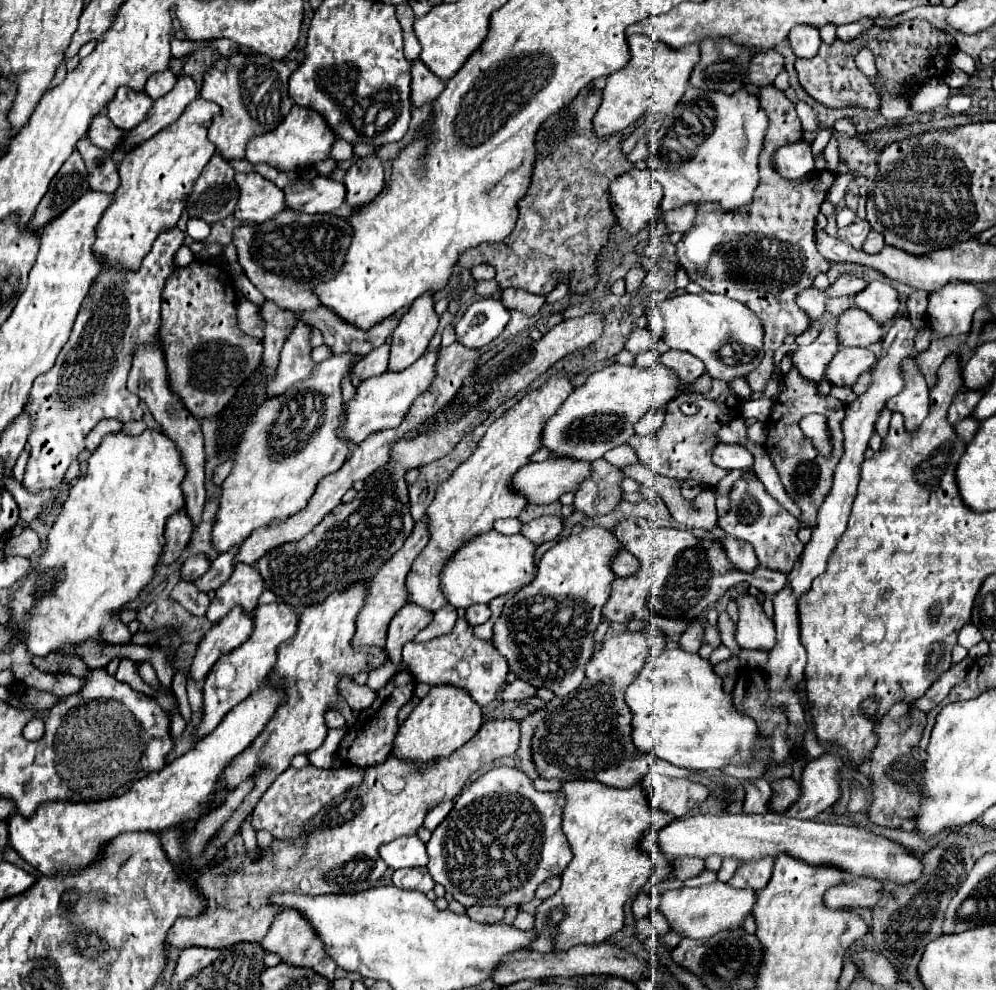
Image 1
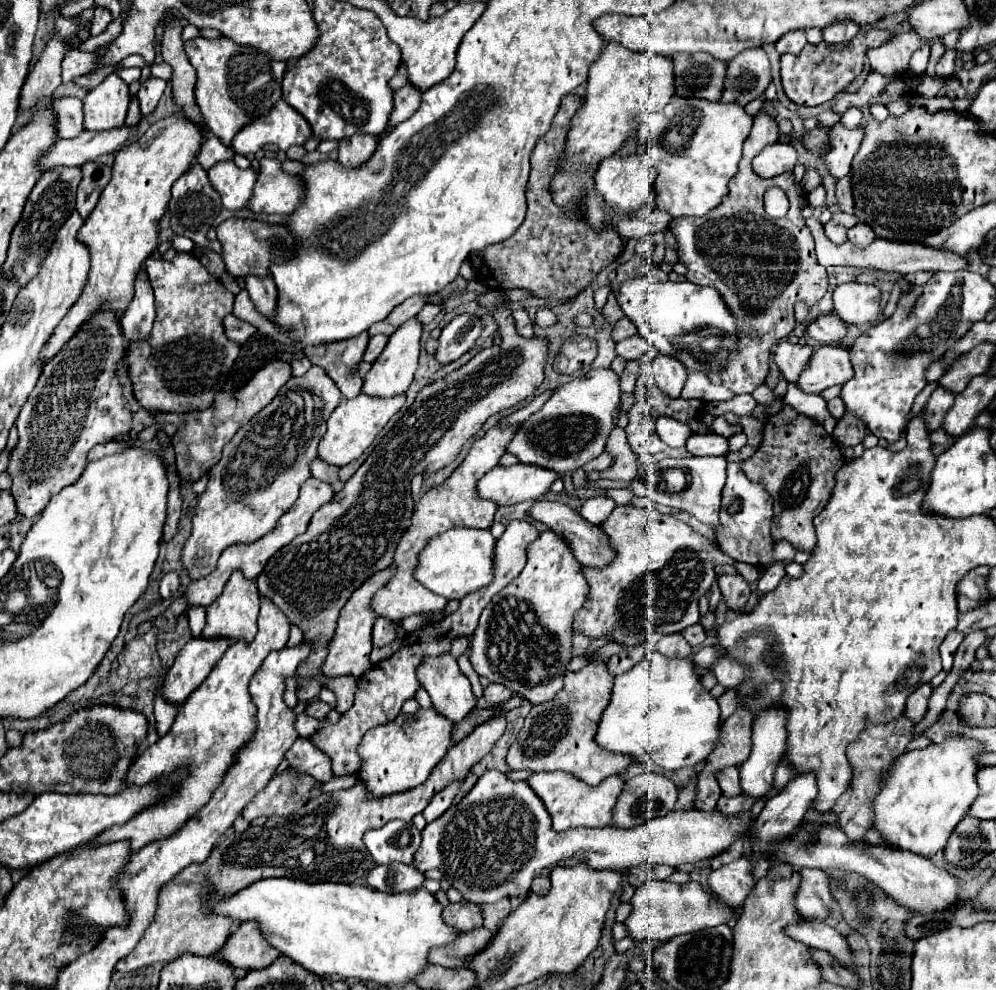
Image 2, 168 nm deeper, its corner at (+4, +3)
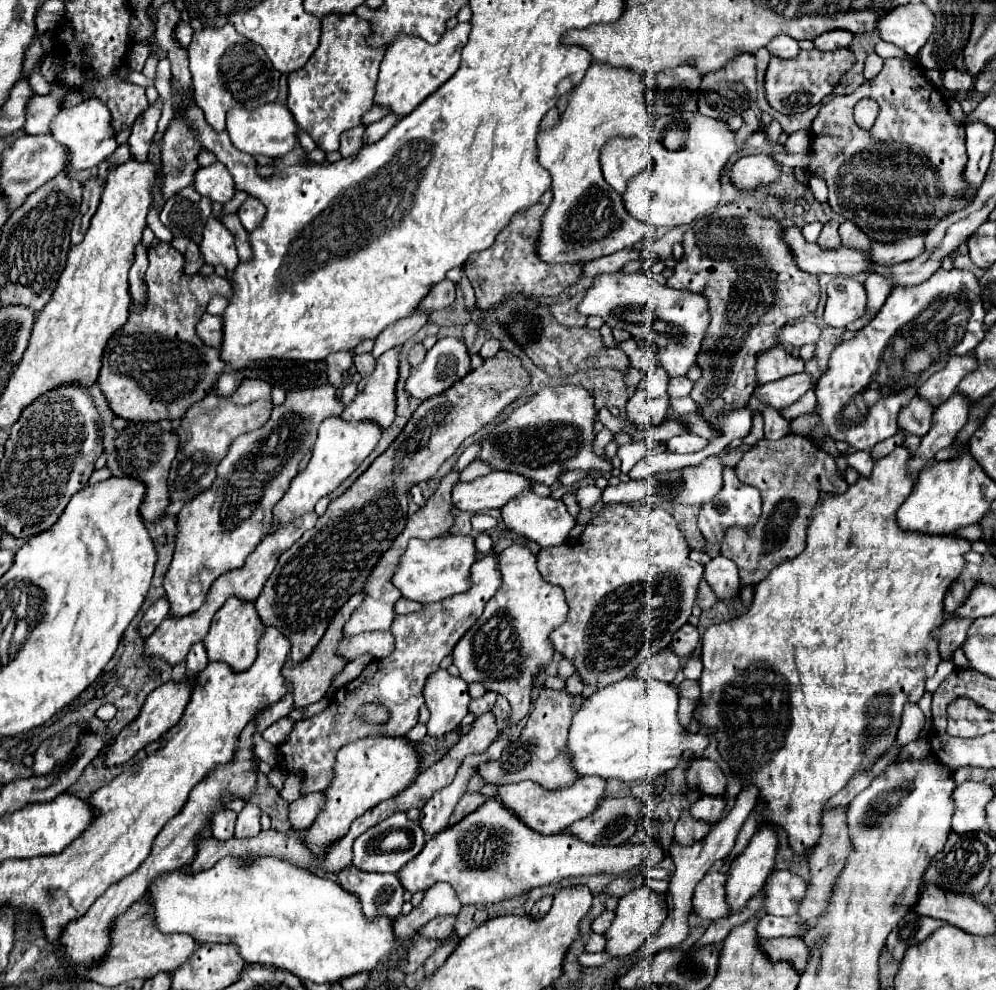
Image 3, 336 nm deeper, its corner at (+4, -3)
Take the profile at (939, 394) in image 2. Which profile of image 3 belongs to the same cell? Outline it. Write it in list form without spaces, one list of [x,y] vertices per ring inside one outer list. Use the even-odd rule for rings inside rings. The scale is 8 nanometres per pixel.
[[[913,397],[913,401],[901,409],[899,415],[899,427],[923,437],[931,429],[931,417],[933,417],[933,407],[925,403],[923,397]]]

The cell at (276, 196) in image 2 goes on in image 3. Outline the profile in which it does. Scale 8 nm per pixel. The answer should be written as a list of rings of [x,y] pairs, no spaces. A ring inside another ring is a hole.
[[[249,197],[249,199],[241,205],[241,209],[237,211],[237,215],[239,215],[243,227],[245,227],[247,231],[253,231],[253,229],[257,229],[257,225],[261,225],[261,221],[265,219],[265,207],[263,207],[261,201],[257,201],[255,197]]]

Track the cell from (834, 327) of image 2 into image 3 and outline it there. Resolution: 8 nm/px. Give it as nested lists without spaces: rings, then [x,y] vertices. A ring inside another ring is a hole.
[[[799,321],[799,323],[789,323],[779,331],[779,341],[791,347],[803,347],[809,343],[817,343],[821,339],[821,329],[815,323],[809,321]]]

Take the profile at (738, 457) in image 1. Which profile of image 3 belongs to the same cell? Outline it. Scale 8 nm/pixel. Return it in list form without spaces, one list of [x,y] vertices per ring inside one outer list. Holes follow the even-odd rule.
[[[685,433],[667,441],[667,449],[671,453],[697,453],[709,445],[709,439],[703,439],[695,433]]]

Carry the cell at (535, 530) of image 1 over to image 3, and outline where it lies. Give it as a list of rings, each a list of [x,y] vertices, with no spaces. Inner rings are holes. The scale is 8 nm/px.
[[[491,551],[471,567],[469,591],[453,595],[447,601],[425,605],[421,613],[395,615],[391,625],[395,651],[385,659],[373,659],[355,681],[347,683],[335,693],[331,705],[323,713],[297,721],[287,741],[279,747],[279,765],[285,771],[297,771],[303,775],[301,793],[327,789],[329,781],[333,779],[335,753],[345,743],[357,741],[367,735],[405,735],[409,729],[413,729],[413,725],[419,723],[419,707],[425,703],[423,685],[427,675],[439,669],[443,657],[447,657],[455,649],[457,641],[467,633],[467,629],[475,625],[475,621],[483,613],[483,607],[497,593],[499,585],[501,573],[497,569],[497,553]],[[369,703],[385,707],[389,711],[389,721],[373,725],[361,719],[359,709]]]

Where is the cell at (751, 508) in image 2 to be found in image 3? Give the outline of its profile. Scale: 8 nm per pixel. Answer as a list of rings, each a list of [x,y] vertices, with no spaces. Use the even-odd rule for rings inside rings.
[[[725,467],[723,469],[723,489],[719,491],[719,495],[715,495],[713,501],[705,503],[701,507],[701,513],[699,513],[699,529],[703,533],[703,537],[713,543],[713,545],[719,545],[725,537],[725,531],[729,527],[745,527],[745,529],[751,529],[761,517],[761,493],[751,487],[751,485],[745,485],[737,479],[735,475],[735,469],[733,467]]]

